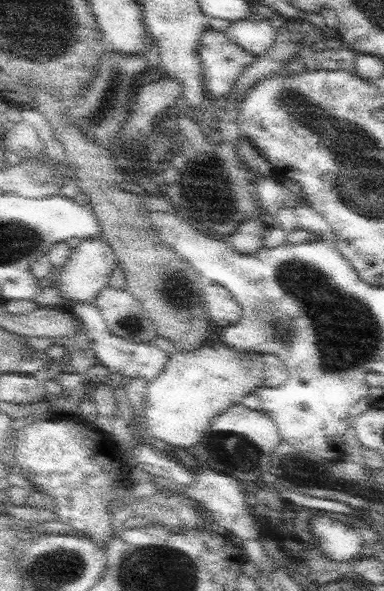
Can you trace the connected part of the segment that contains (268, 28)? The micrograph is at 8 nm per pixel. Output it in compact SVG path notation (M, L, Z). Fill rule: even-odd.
M245 18L231 22L229 30L224 33L240 47L246 48L258 57L273 46L278 31L279 29L273 27L269 20L261 22Z

